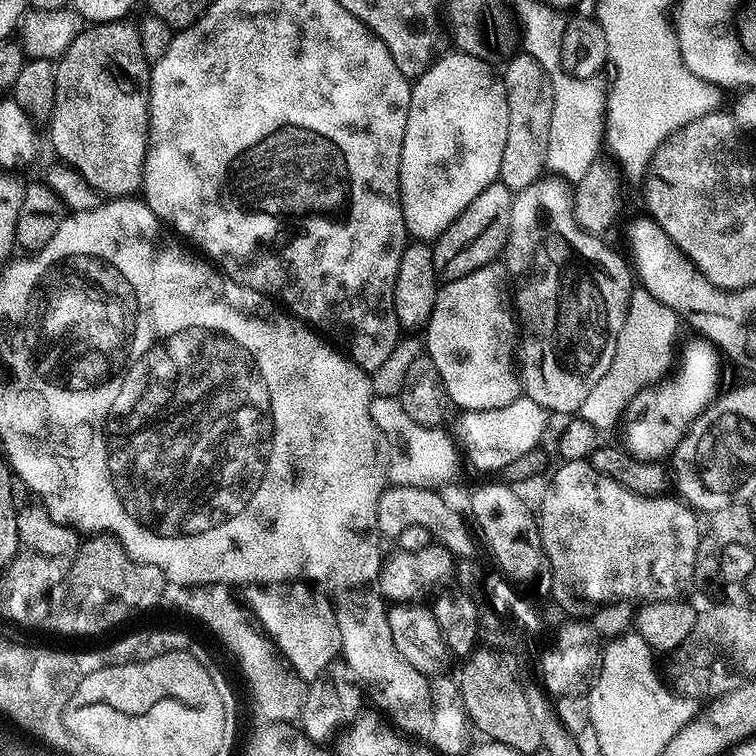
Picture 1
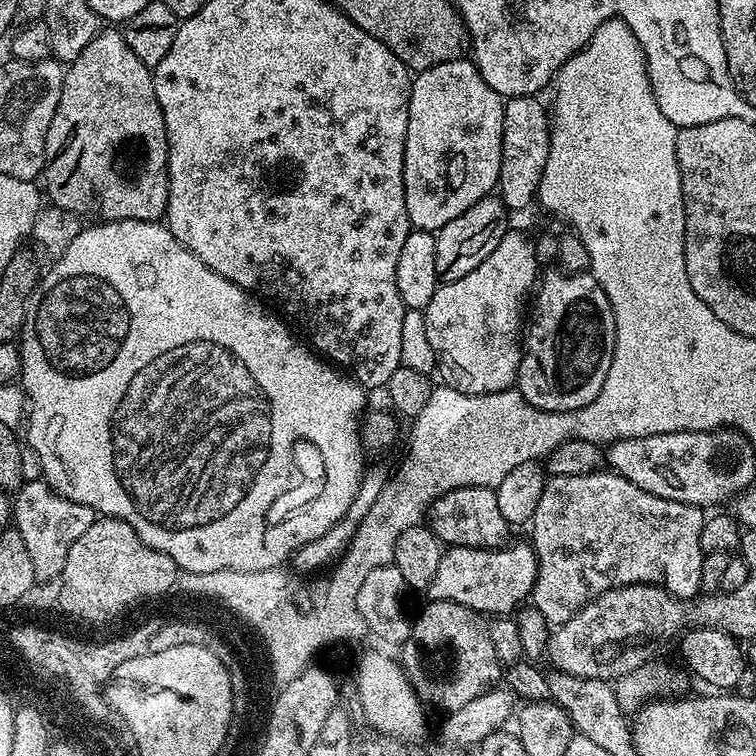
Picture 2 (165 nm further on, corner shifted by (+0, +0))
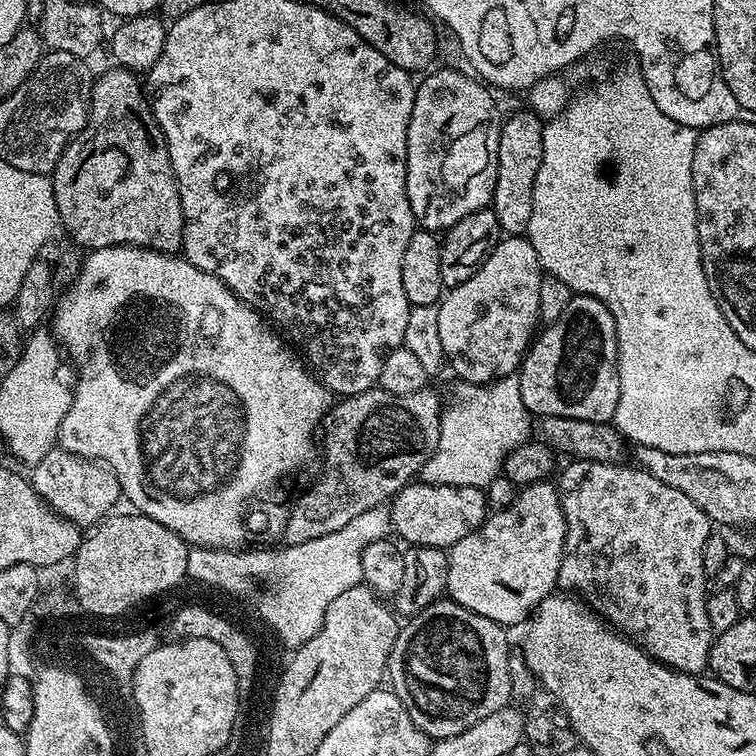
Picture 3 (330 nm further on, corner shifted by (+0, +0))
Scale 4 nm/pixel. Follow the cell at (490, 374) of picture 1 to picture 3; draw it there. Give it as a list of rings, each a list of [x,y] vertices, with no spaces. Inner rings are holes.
[[[508,236],[501,239],[486,262],[482,262],[474,278],[466,278],[466,282],[462,282],[457,288],[445,291],[437,307],[438,335],[447,367],[452,367],[462,379],[468,380],[464,382],[472,386],[487,386],[503,376],[513,375],[524,363],[524,354],[534,339],[536,324],[540,320],[538,286],[541,275],[538,254],[534,254],[532,243],[524,236]]]

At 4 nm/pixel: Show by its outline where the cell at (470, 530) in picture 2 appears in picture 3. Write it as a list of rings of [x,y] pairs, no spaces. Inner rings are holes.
[[[409,482],[392,497],[392,532],[405,540],[405,545],[421,548],[450,549],[466,534],[474,534],[490,512],[488,497],[474,486],[446,486]]]

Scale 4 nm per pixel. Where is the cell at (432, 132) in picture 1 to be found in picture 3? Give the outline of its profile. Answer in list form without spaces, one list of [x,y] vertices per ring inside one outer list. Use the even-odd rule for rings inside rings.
[[[444,68],[441,72],[431,72],[423,77],[424,81],[416,84],[414,114],[410,114],[408,197],[417,225],[421,229],[440,234],[466,218],[466,214],[491,205],[498,174],[498,138],[502,115],[495,98],[487,92],[489,89],[467,71],[455,72],[452,68]]]

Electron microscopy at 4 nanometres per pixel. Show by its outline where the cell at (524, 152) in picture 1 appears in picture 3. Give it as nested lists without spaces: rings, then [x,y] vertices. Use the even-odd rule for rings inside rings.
[[[531,110],[516,112],[500,125],[498,138],[498,174],[490,205],[498,218],[501,233],[524,236],[530,226],[530,213],[534,210],[534,178],[542,166],[542,138],[545,121]]]

